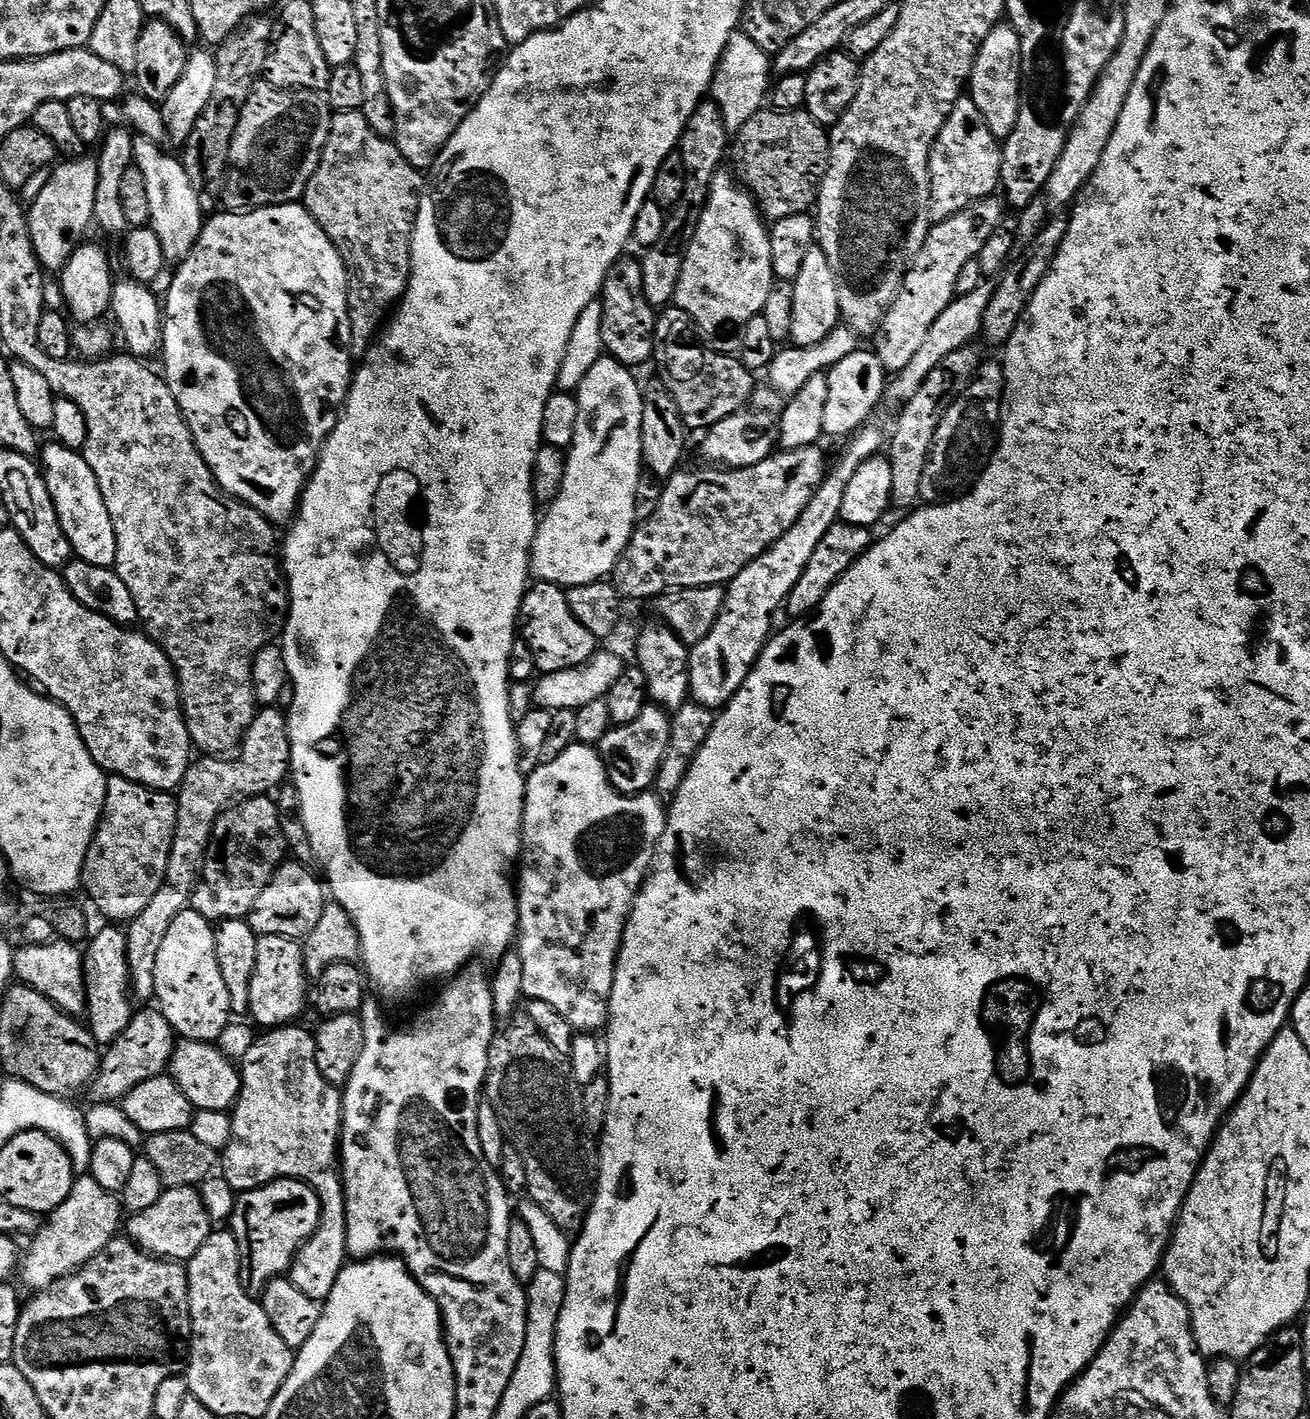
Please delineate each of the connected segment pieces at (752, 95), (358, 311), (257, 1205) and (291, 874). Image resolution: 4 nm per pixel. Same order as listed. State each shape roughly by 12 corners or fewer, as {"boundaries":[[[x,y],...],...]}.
{"boundaries":[[[732,32],[716,67],[711,103],[739,134],[769,99],[774,64]],[[357,110],[302,197],[348,271],[352,347],[408,289],[425,173]],[[291,1178],[239,1193],[230,1231],[244,1289],[263,1297],[320,1225],[321,1193]],[[285,862],[246,917],[257,937],[300,942],[318,926],[326,888]]]}

